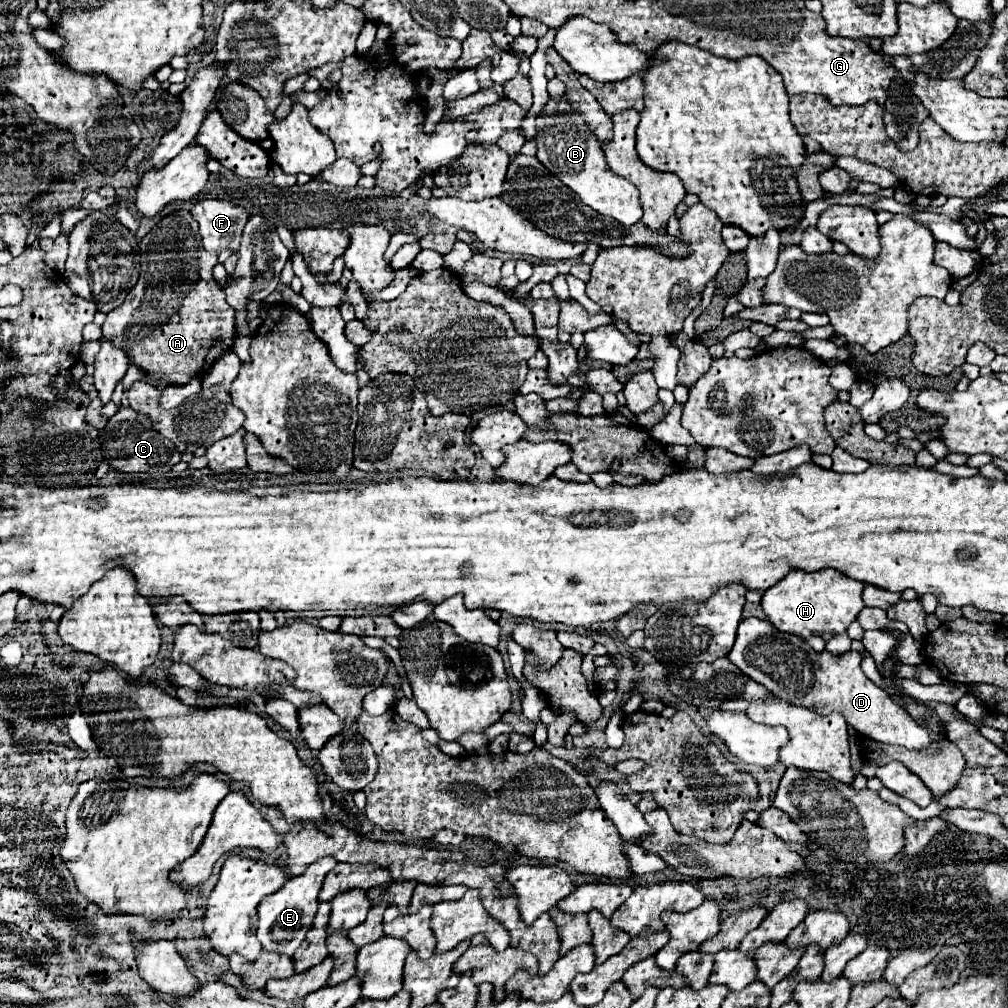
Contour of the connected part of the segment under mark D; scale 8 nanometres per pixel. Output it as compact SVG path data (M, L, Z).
M750 616L740 620L736 642L728 652L728 660L754 682L772 690L778 698L784 698L796 706L818 710L824 716L838 710L846 722L866 738L898 744L910 750L920 750L930 744L928 732L920 728L884 688L866 678L866 674L860 670L860 652L850 650L840 656L834 656L828 650L814 652L804 638L778 632L778 628L774 628L768 620Z

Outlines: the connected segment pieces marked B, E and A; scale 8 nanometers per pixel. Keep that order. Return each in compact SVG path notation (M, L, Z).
M566 112L566 114L542 114L536 118L538 134L534 142L538 146L536 158L554 174L558 176L570 190L574 190L584 204L594 208L604 216L612 216L618 222L630 226L642 218L642 206L638 202L638 190L626 178L610 174L606 168L606 160L598 140L594 138L592 130L586 128L586 122L580 112Z
M324 856L318 862L310 864L308 870L300 876L294 876L286 882L286 886L282 886L282 890L266 896L260 904L258 904L258 940L262 942L264 950L274 950L280 954L288 954L292 956L298 946L302 944L306 932L312 926L312 920L318 912L320 900L318 900L318 890L322 888L324 876L328 874L328 870L332 870L338 862L332 856Z
M176 210L164 216L140 242L140 278L124 302L106 314L106 322L102 324L104 338L126 350L132 364L154 378L164 378L168 384L184 384L192 376L202 376L218 356L232 348L236 336L234 310L224 298L224 288L212 276L216 264L218 256L204 250L198 224L188 210Z

